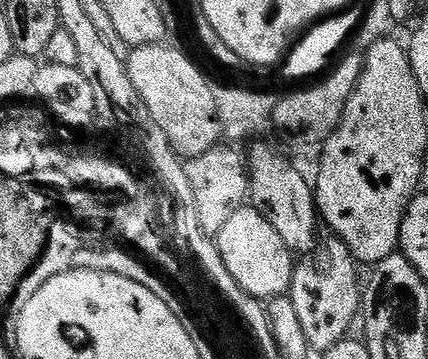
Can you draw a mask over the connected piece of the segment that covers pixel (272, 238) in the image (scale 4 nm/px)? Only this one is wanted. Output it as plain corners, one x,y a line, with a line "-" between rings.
242,206
231,215
223,230
219,230
215,243
227,270
231,270
231,278
239,282
247,294
257,297
262,302
268,302
275,296
284,296
291,286
293,269
295,267
294,253
279,238
275,226
267,222
252,206

